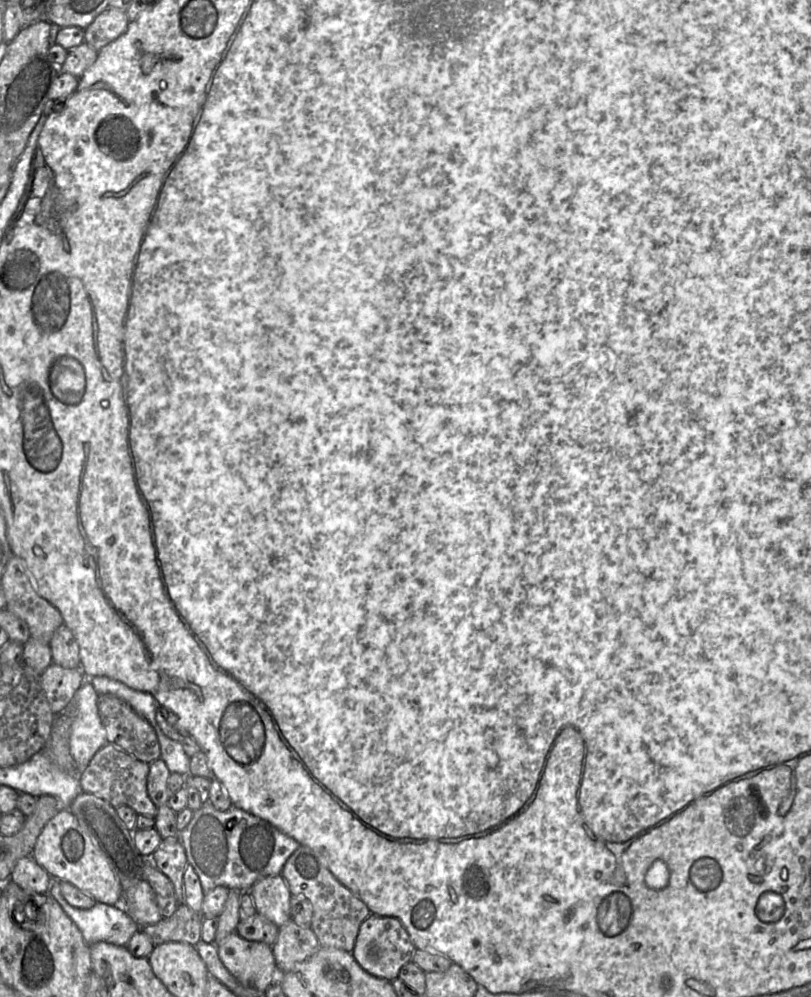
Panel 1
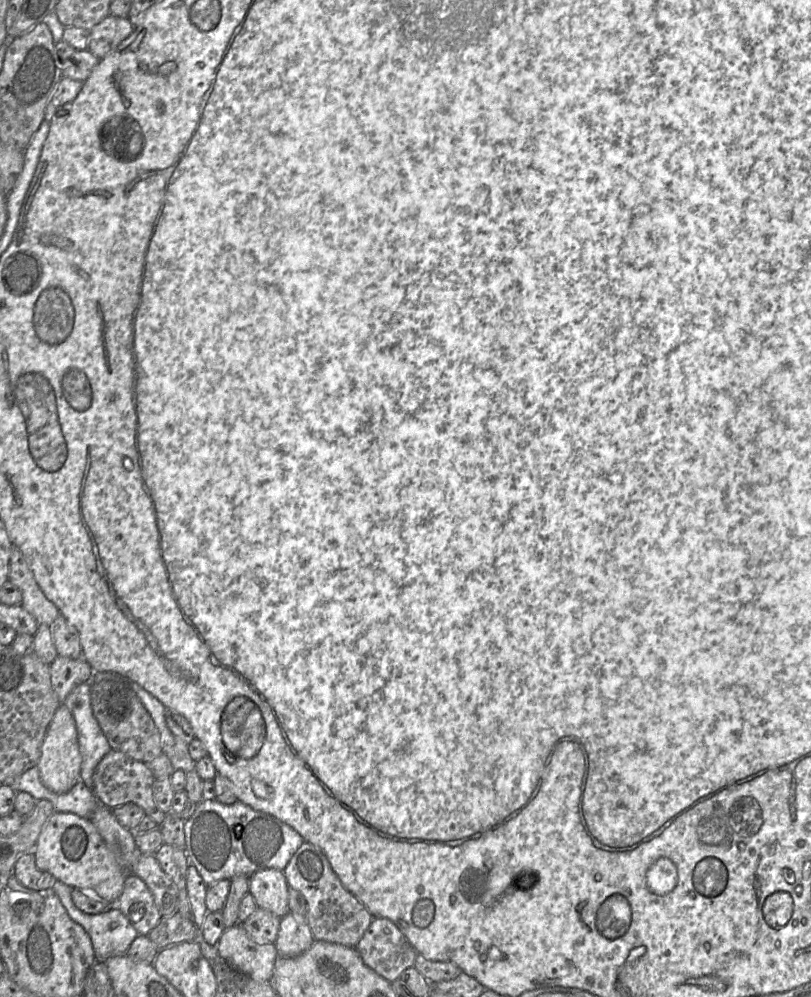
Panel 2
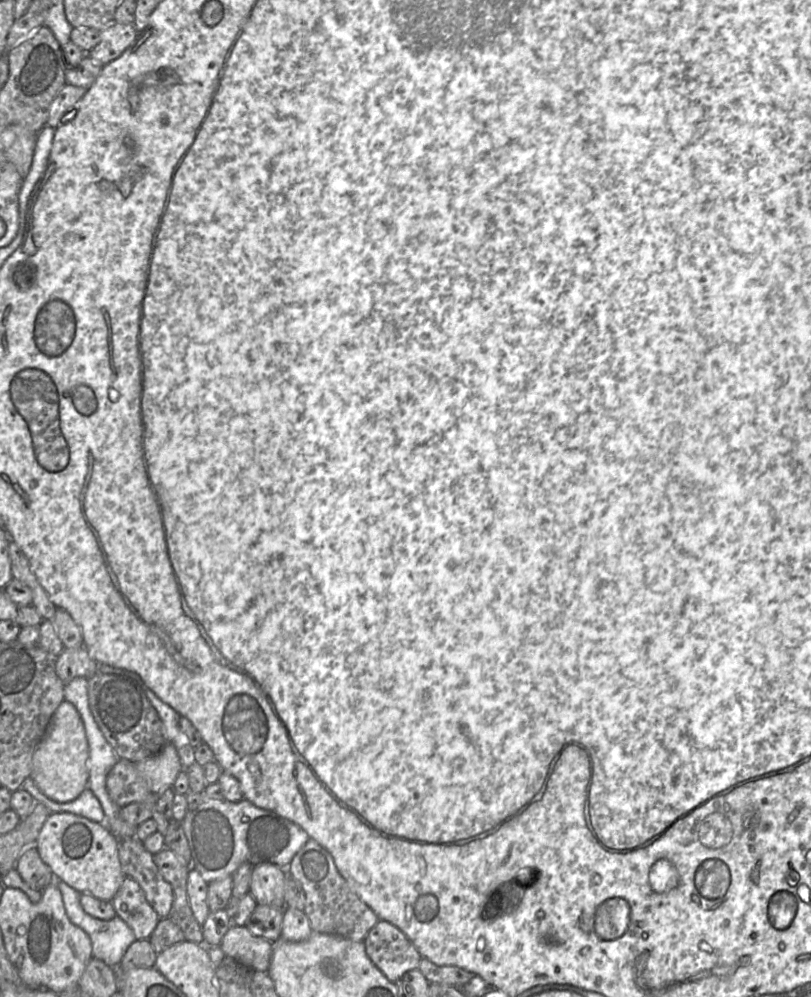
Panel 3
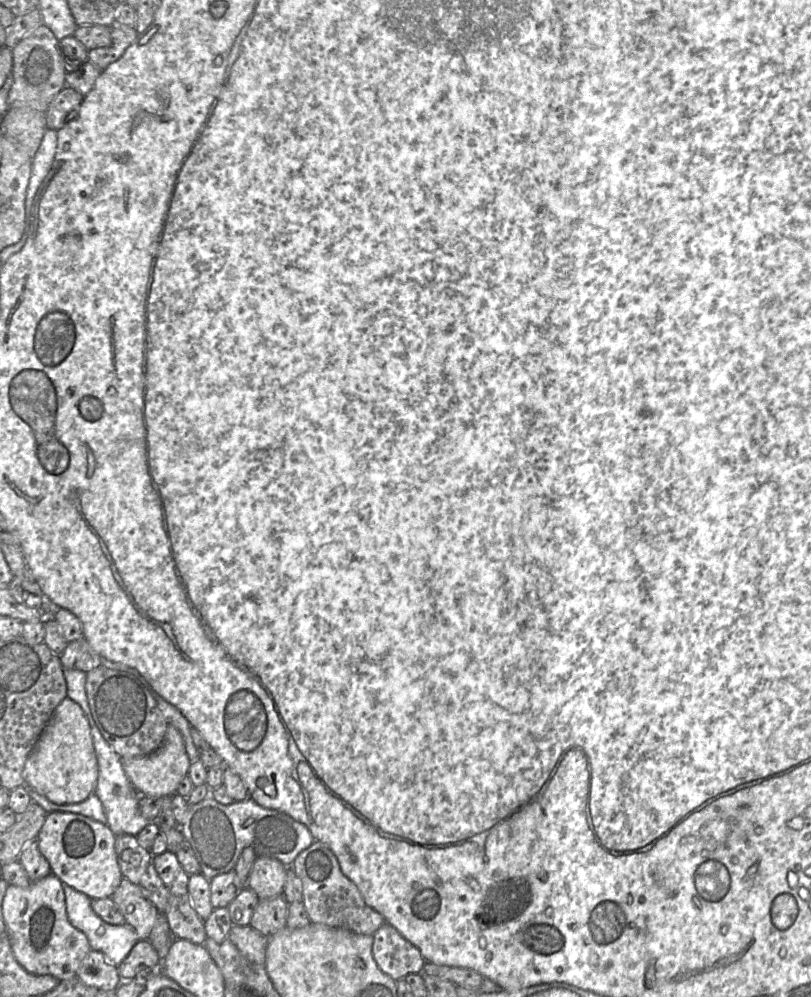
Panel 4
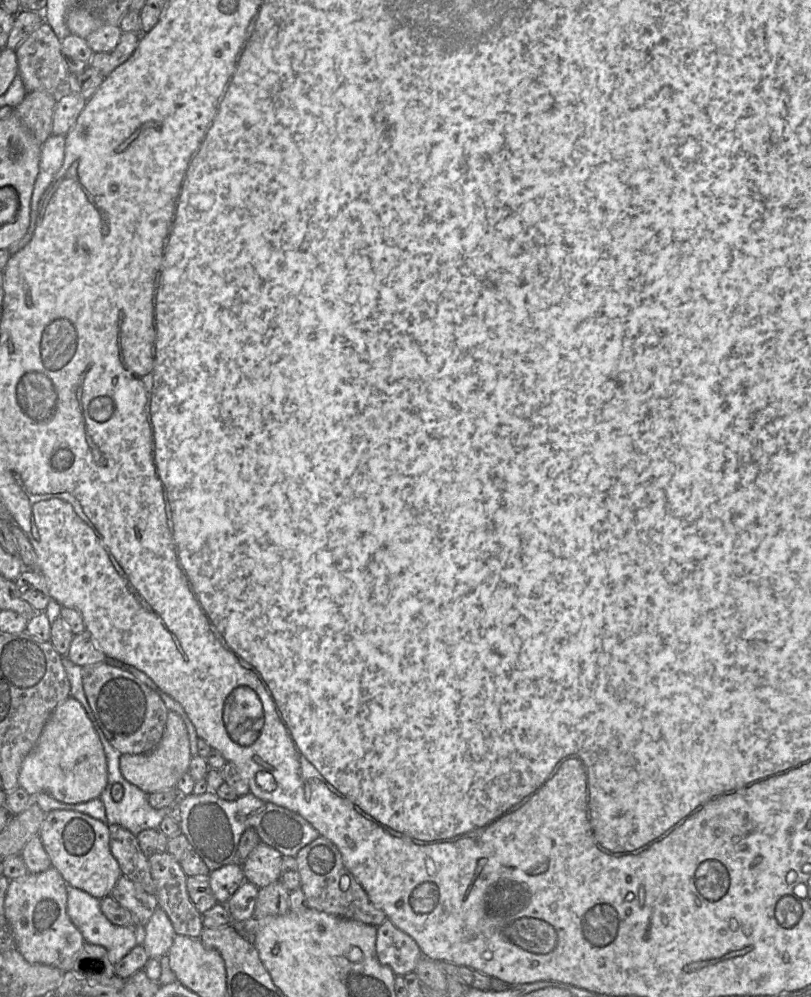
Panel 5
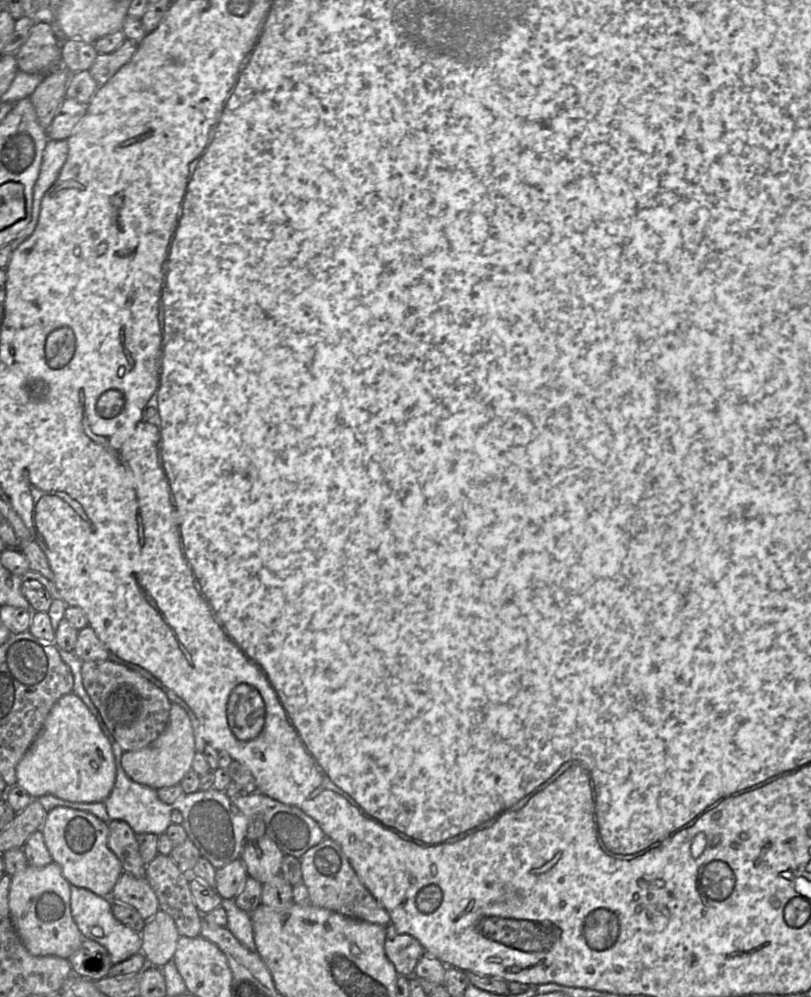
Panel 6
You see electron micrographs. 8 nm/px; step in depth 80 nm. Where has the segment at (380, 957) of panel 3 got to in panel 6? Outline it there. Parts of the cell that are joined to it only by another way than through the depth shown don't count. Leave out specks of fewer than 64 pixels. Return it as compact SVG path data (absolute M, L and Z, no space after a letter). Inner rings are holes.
M392 923L386 926L384 950L398 975L413 976L417 962L424 954L421 944L409 934L400 934Z

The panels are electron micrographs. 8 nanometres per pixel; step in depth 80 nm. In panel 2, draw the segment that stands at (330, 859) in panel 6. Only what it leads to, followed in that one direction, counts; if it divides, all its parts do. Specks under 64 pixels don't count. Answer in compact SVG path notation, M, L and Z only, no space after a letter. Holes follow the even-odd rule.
M304 842L283 870L288 886L300 891L308 903L307 923L315 941L356 947L375 918L342 884L319 847Z

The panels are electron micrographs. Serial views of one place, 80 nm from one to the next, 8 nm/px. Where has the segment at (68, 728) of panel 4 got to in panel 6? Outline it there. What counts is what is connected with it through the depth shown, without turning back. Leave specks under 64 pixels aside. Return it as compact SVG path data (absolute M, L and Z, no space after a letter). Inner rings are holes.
M72 692L62 696L52 707L38 736L16 767L16 786L22 787L32 799L52 795L69 802L97 803L112 792L116 766L111 744L100 729L95 716Z

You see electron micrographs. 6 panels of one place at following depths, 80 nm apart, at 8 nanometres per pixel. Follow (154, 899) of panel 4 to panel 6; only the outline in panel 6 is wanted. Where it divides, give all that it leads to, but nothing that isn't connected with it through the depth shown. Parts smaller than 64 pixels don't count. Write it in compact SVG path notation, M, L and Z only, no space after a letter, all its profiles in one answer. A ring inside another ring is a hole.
M109 820L108 847L117 856L122 870L135 878L146 878L146 866L139 852L137 835L122 820Z

